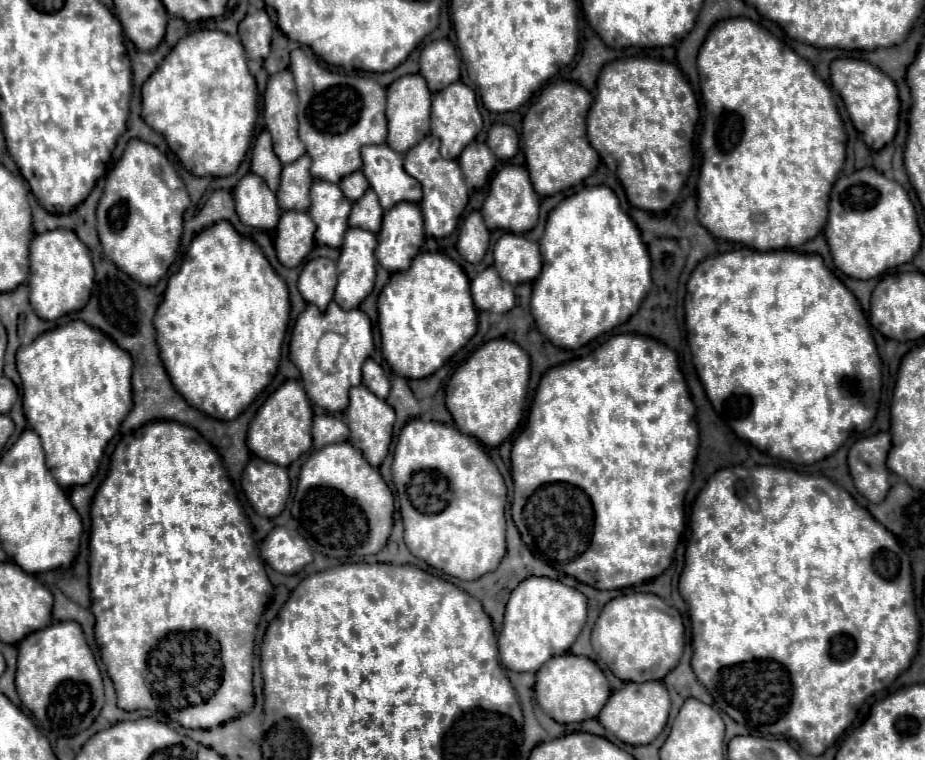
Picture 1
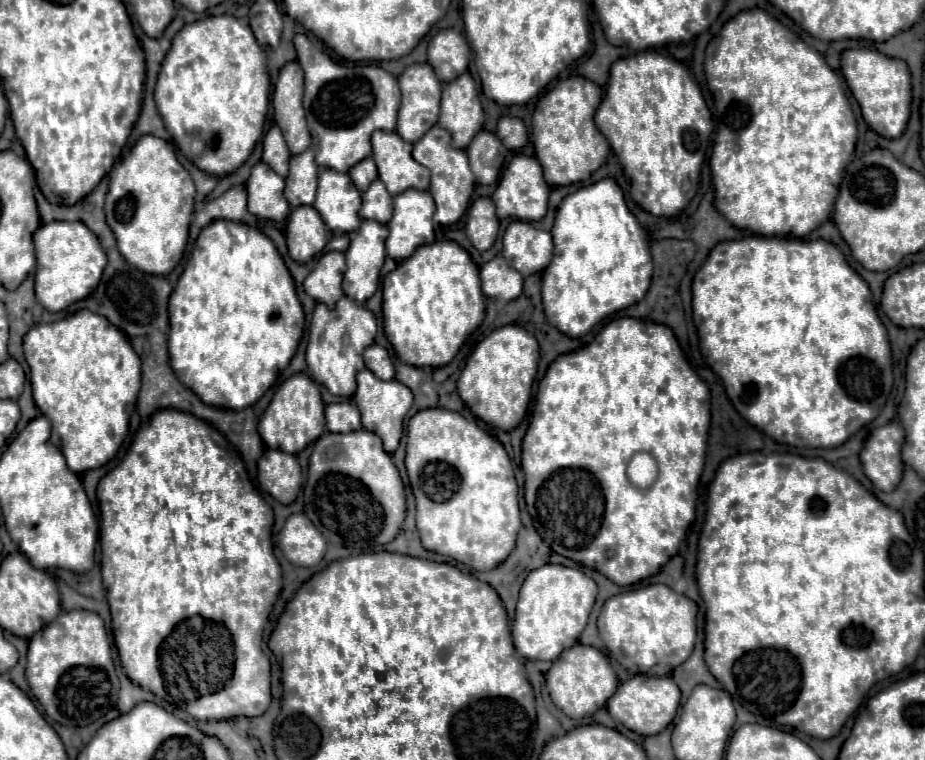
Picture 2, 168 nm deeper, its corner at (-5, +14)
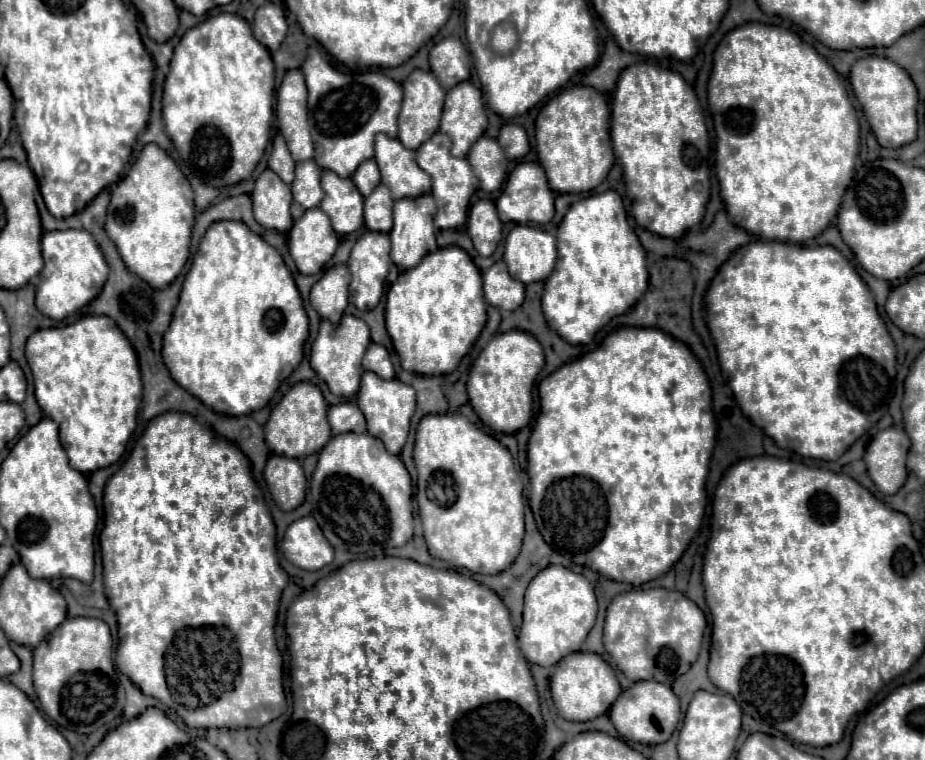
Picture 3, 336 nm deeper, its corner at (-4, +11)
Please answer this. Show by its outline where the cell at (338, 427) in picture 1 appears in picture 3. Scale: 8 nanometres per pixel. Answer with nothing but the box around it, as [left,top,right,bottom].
[327,403,365,435]

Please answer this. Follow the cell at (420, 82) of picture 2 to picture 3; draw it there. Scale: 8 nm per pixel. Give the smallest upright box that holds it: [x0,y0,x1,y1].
[399,69,445,149]

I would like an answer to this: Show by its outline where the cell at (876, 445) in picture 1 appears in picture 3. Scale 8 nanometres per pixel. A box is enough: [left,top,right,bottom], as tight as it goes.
[865,427,909,495]

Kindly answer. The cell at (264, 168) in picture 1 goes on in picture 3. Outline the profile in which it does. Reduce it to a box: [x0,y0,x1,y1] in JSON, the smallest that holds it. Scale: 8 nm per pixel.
[269,135,295,185]

